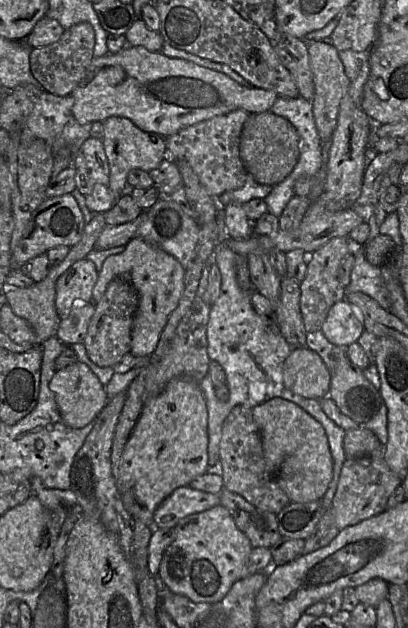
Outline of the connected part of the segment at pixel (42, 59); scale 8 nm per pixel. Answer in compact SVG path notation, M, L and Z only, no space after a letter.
M80 23L64 31L61 38L50 45L33 48L30 53L30 71L40 87L56 96L67 96L86 75L93 58L95 31L91 24Z

